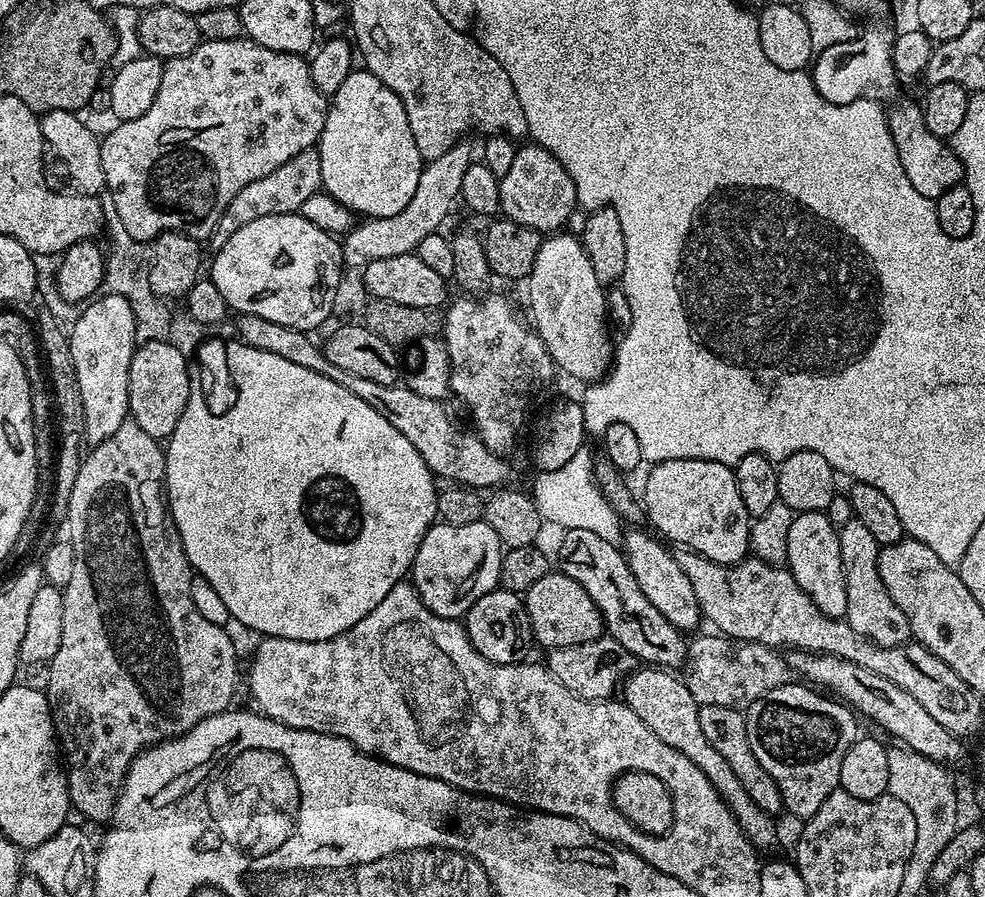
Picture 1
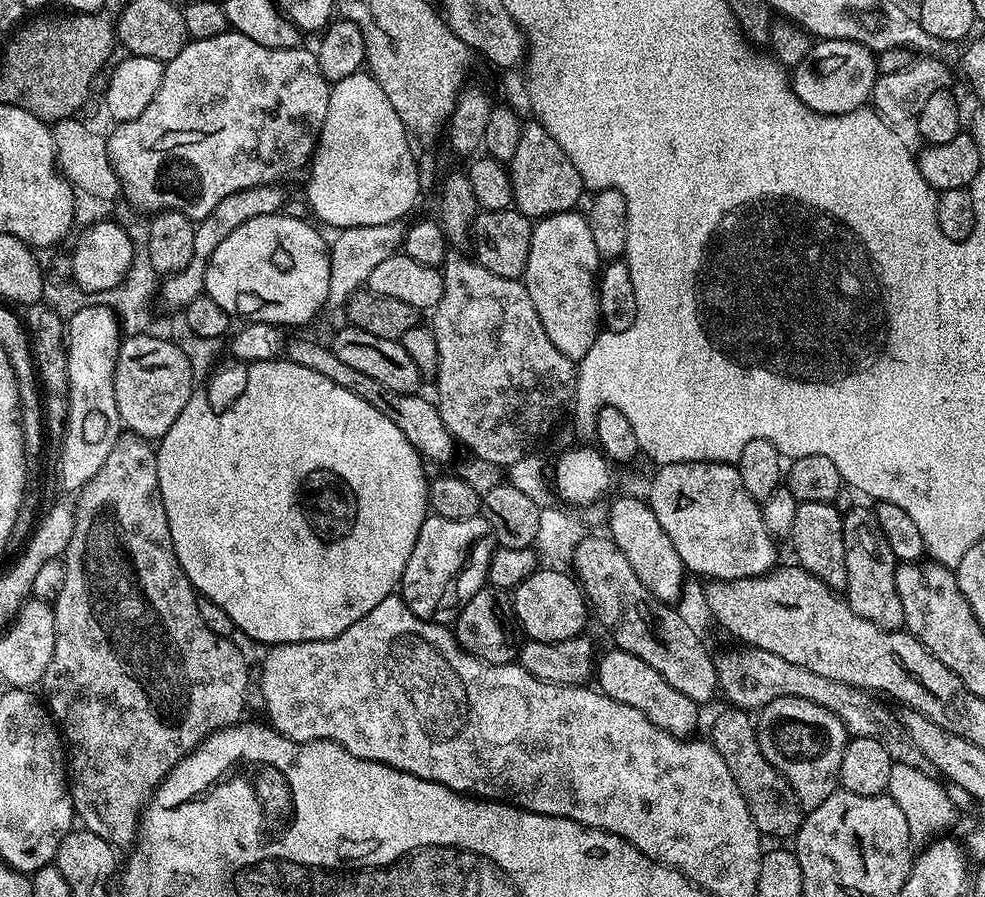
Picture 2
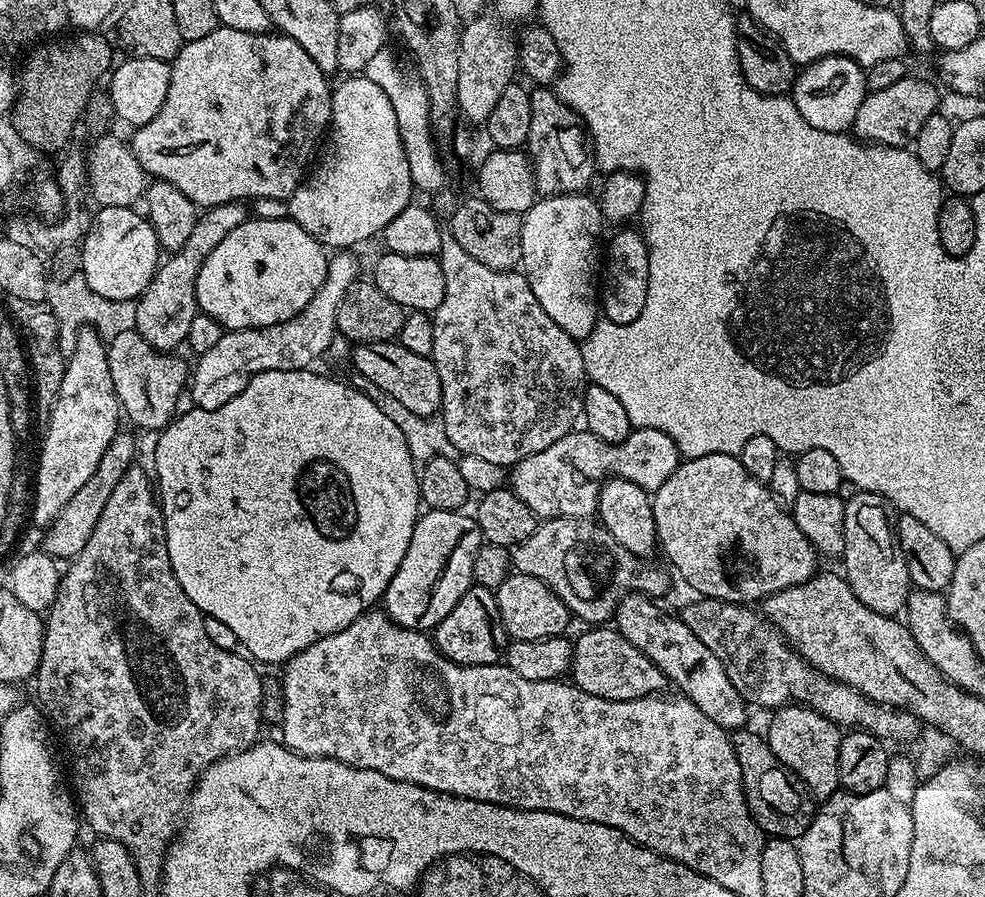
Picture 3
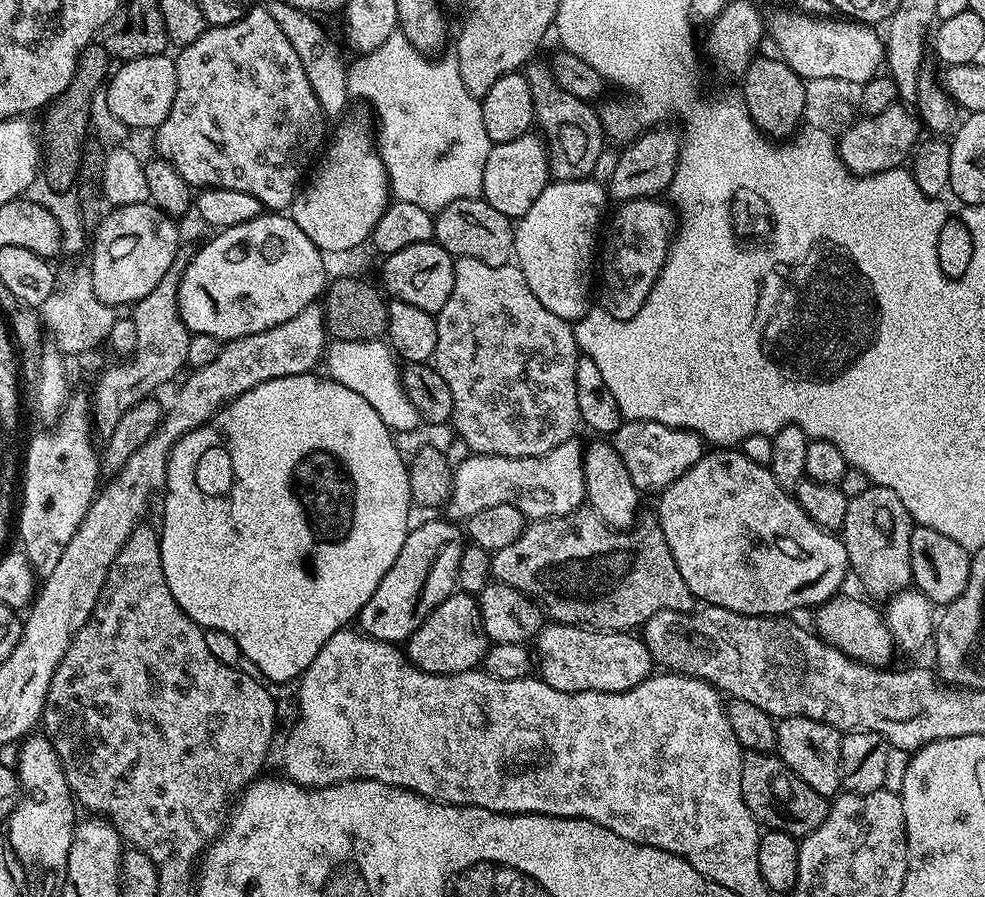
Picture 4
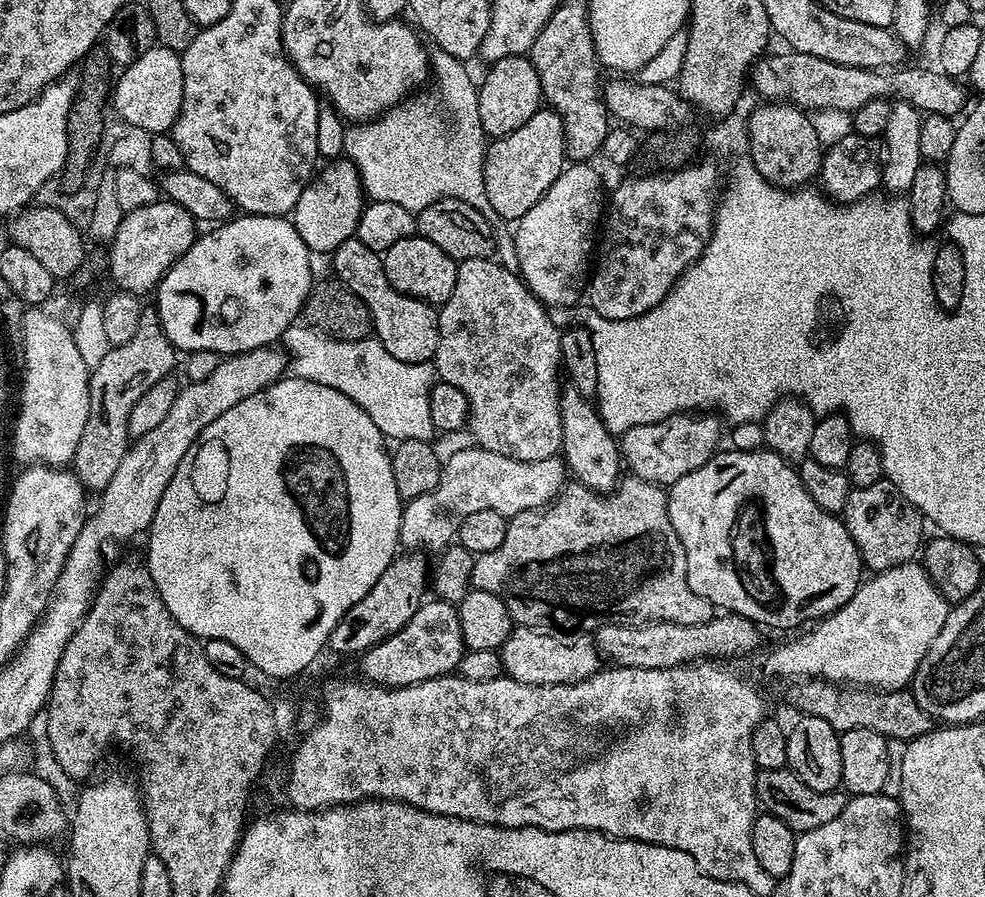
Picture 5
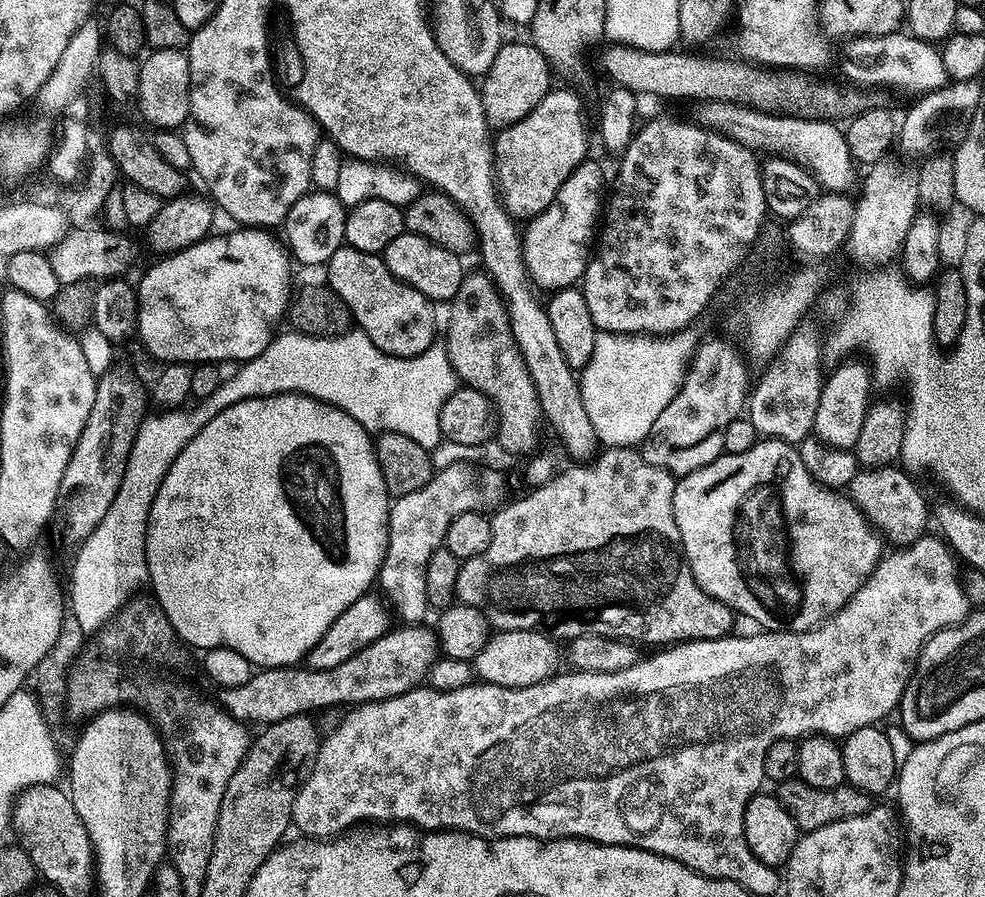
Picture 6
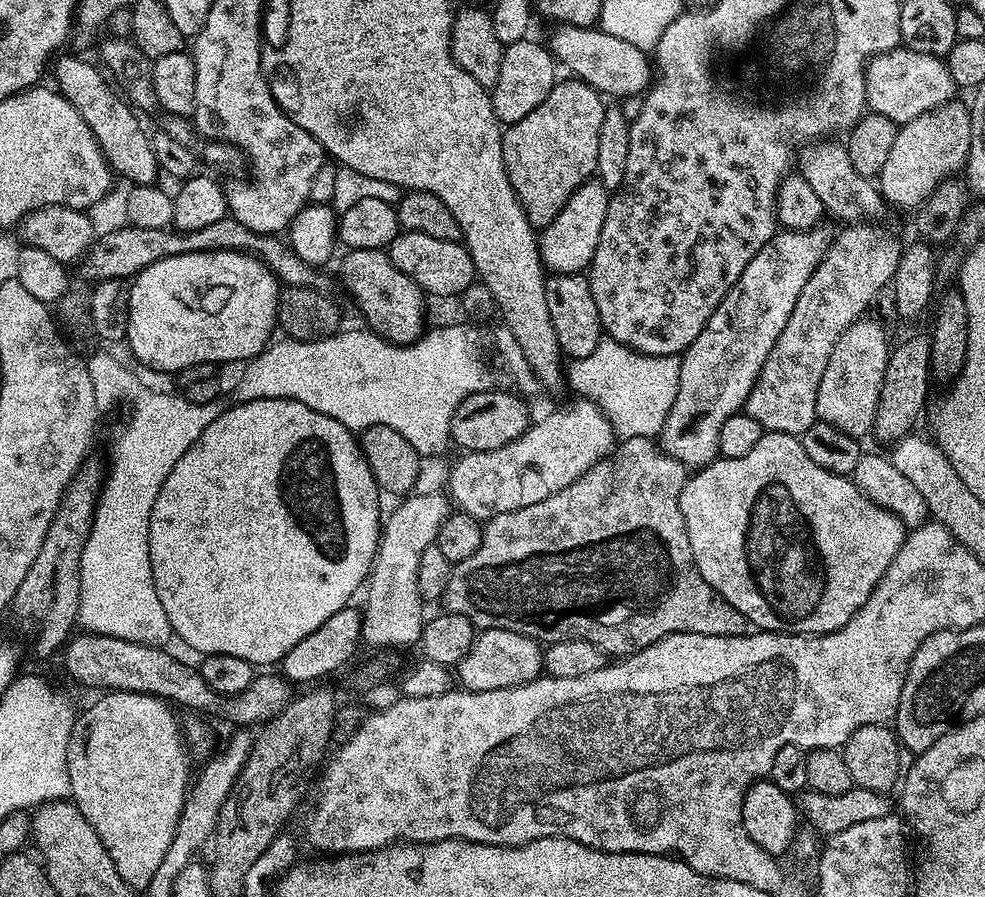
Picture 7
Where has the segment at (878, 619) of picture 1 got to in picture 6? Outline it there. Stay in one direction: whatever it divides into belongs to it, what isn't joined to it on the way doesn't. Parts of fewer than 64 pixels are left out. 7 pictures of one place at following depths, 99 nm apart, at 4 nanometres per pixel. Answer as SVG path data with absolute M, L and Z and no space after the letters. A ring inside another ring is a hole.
M889 466L857 471L855 478L848 483L847 491L856 503L856 509L892 546L912 544L925 535L927 528L924 527L930 524L930 504L928 508L923 494L911 479L915 480L903 467Z

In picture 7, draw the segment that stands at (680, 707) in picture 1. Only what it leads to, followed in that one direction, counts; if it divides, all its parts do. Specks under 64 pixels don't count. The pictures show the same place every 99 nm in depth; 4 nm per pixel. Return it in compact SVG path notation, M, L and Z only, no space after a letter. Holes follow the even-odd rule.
M485 628L470 646L466 658L455 665L454 676L463 691L485 692L529 684L541 675L543 667L544 648L541 641L531 640L529 636L523 636L514 630Z

